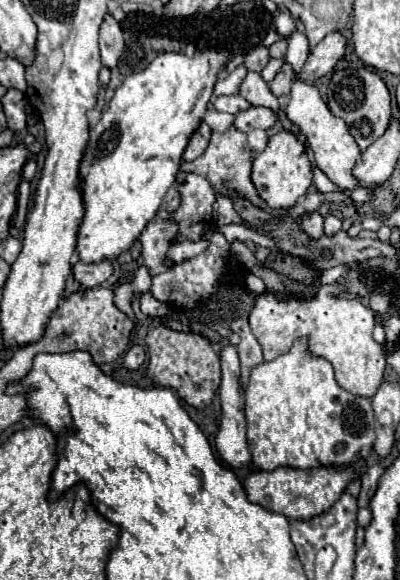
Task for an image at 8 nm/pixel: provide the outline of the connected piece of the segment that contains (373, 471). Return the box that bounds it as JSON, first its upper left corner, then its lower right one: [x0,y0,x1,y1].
[358,464,384,506]

